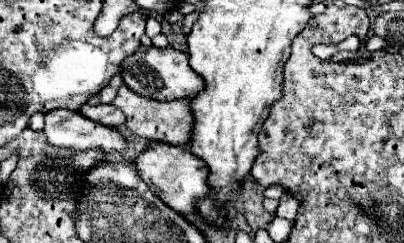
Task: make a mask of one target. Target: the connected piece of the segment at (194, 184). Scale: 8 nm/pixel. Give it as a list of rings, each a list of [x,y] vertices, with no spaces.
[[[157,143],[153,149],[143,151],[135,161],[135,167],[141,175],[141,179],[153,187],[157,197],[161,197],[169,207],[173,207],[181,215],[191,215],[197,213],[197,203],[205,199],[207,195],[211,197],[213,191],[209,187],[209,167],[205,161],[201,161],[197,155],[193,155],[185,145],[167,145],[167,143]]]

